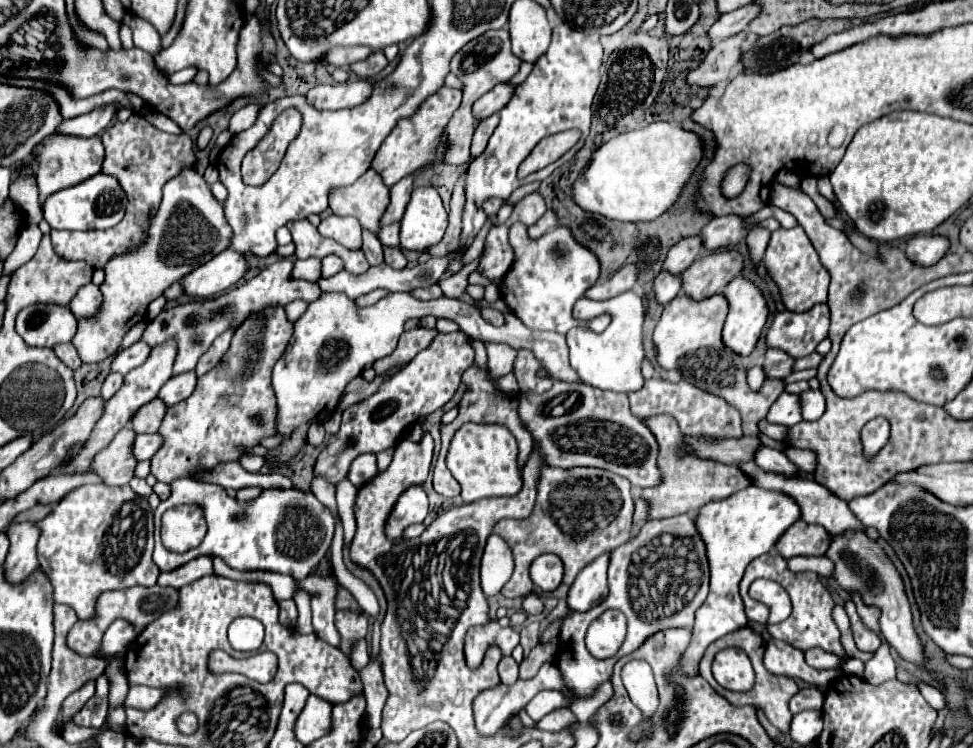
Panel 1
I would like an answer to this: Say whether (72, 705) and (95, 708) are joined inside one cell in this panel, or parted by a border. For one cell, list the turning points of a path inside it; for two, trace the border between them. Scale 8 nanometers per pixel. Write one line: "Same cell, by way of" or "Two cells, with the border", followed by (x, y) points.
Two cells, with the border (70, 723), (71, 718), (78, 711), (81, 711), (82, 707), (93, 698), (95, 681)

